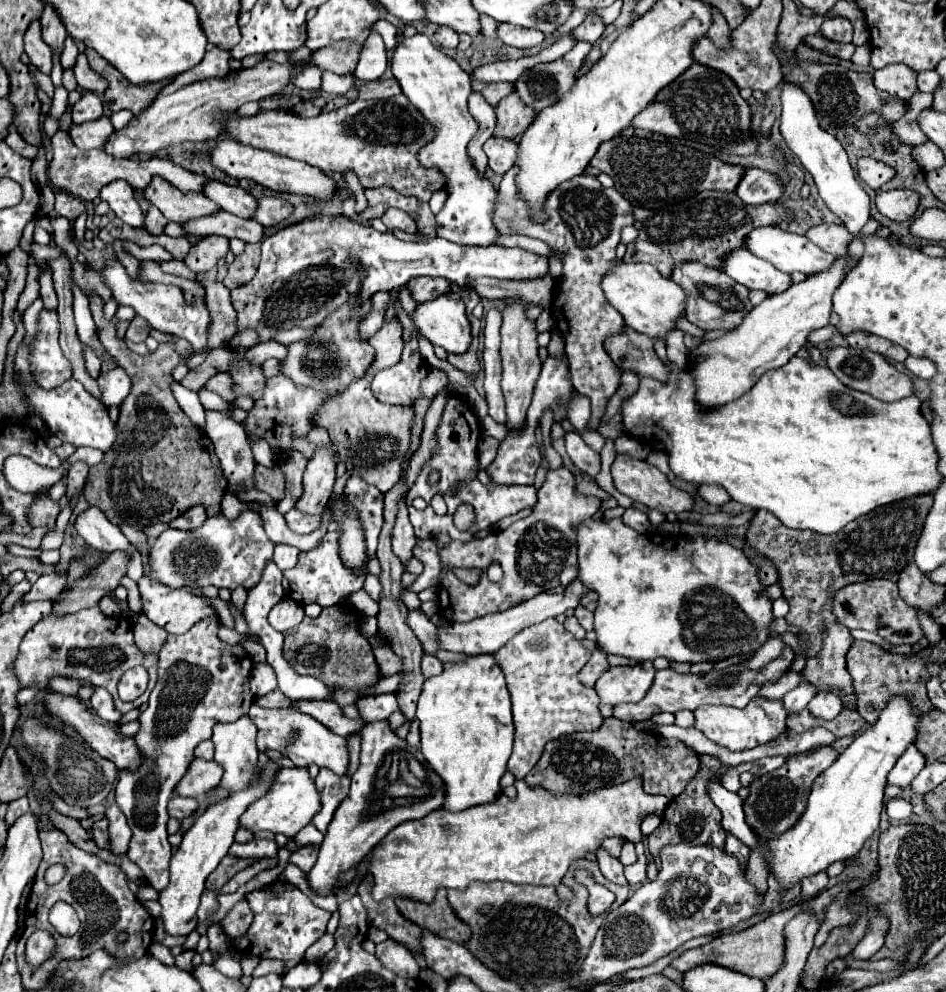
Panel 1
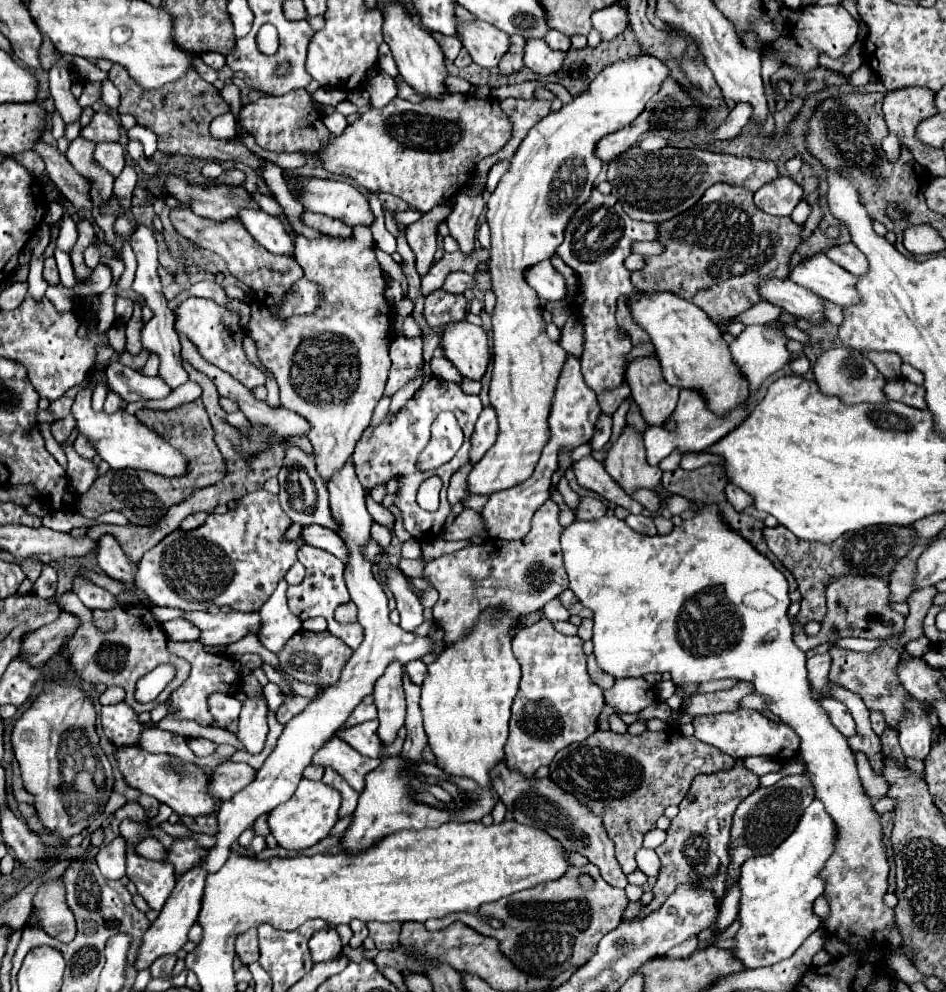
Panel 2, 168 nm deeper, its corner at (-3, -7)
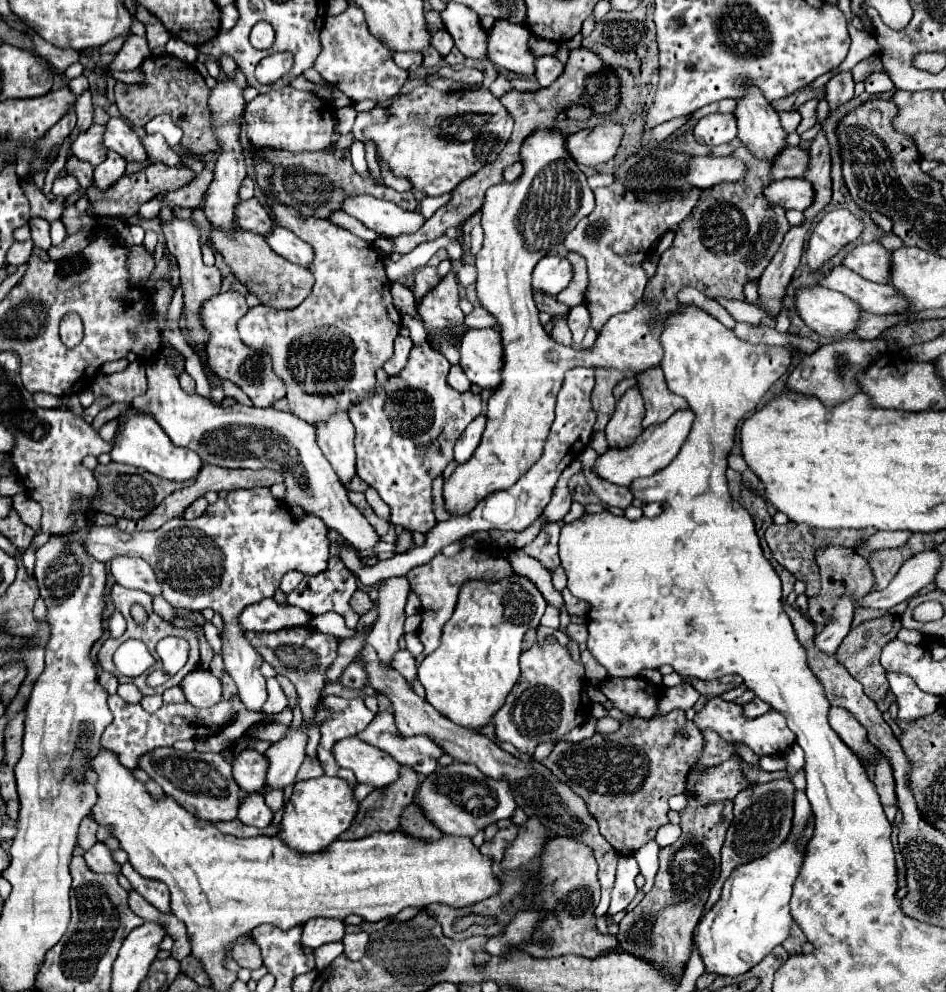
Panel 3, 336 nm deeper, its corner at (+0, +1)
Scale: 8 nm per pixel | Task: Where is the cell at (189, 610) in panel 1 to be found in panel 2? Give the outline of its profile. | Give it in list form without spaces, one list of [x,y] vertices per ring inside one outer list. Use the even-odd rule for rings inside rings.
[[[185,612],[185,620],[193,622],[201,630],[199,642],[205,646],[215,646],[215,644],[233,644],[247,636],[249,632],[259,634],[261,628],[261,616],[259,612],[219,612],[219,614],[209,614],[209,612]]]

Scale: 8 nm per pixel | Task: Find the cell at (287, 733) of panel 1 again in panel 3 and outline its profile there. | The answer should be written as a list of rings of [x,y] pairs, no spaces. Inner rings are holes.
[[[356,736],[336,742],[332,754],[340,768],[348,768],[354,772],[358,784],[384,788],[392,784],[398,776],[400,764],[392,760],[392,756],[380,752],[378,748],[372,748],[370,744],[358,740]]]

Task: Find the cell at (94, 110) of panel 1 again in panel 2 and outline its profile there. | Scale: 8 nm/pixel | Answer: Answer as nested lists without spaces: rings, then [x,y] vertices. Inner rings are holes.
[[[97,112],[87,128],[81,130],[81,136],[91,140],[91,142],[119,142],[121,136],[121,126],[117,118],[105,112]]]

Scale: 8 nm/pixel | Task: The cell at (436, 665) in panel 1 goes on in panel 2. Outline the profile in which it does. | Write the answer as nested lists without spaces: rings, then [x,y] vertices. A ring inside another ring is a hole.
[[[413,660],[413,662],[407,662],[405,664],[405,672],[409,676],[409,680],[413,684],[421,684],[425,680],[425,674],[427,674],[427,666],[421,662],[421,660]]]

